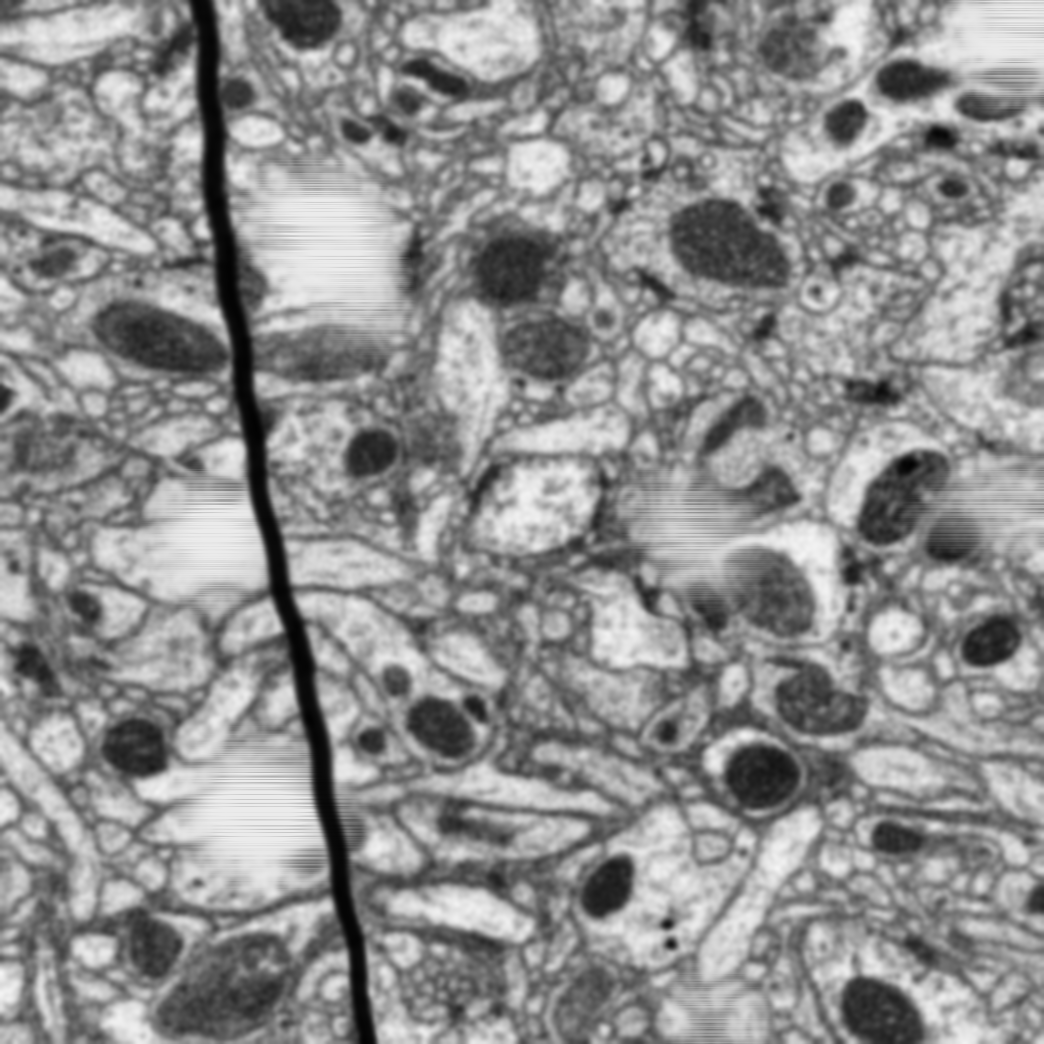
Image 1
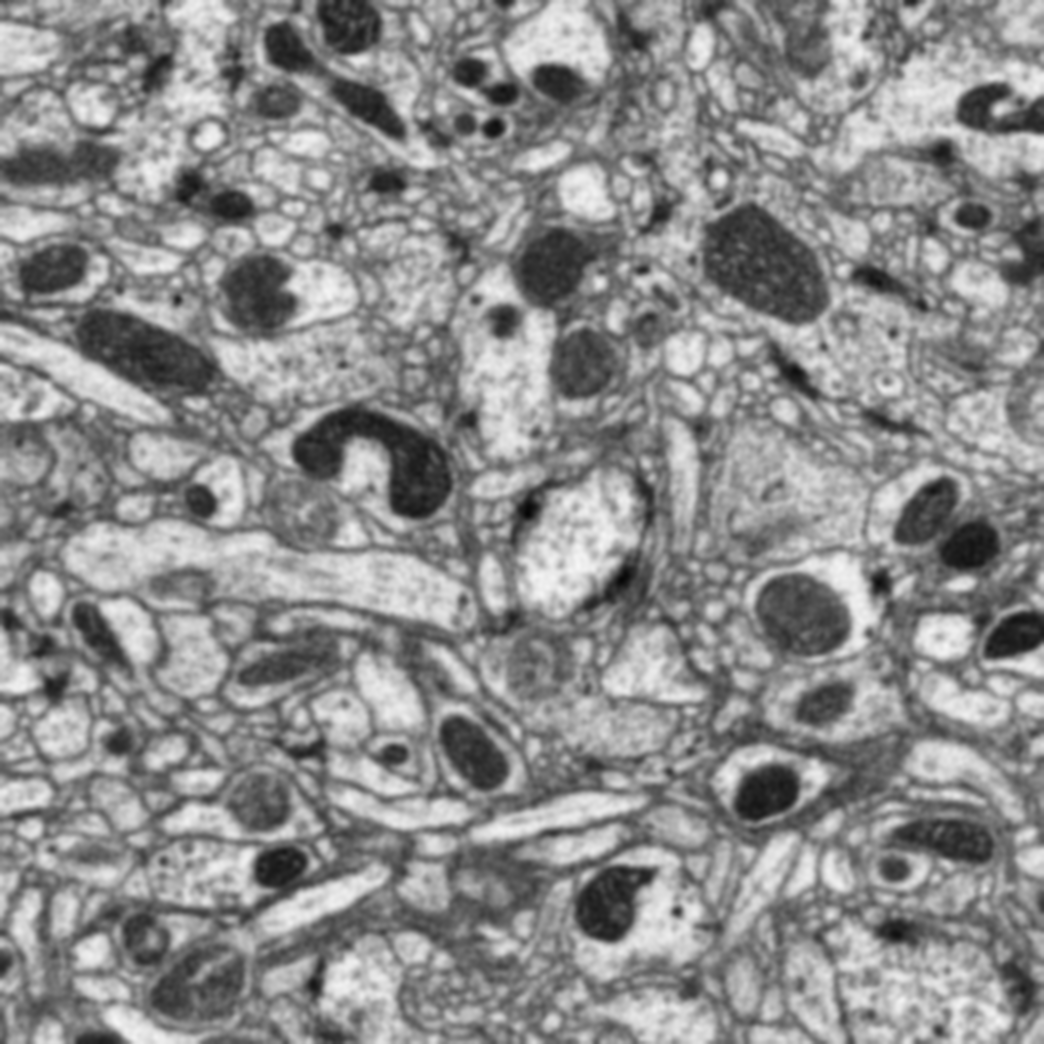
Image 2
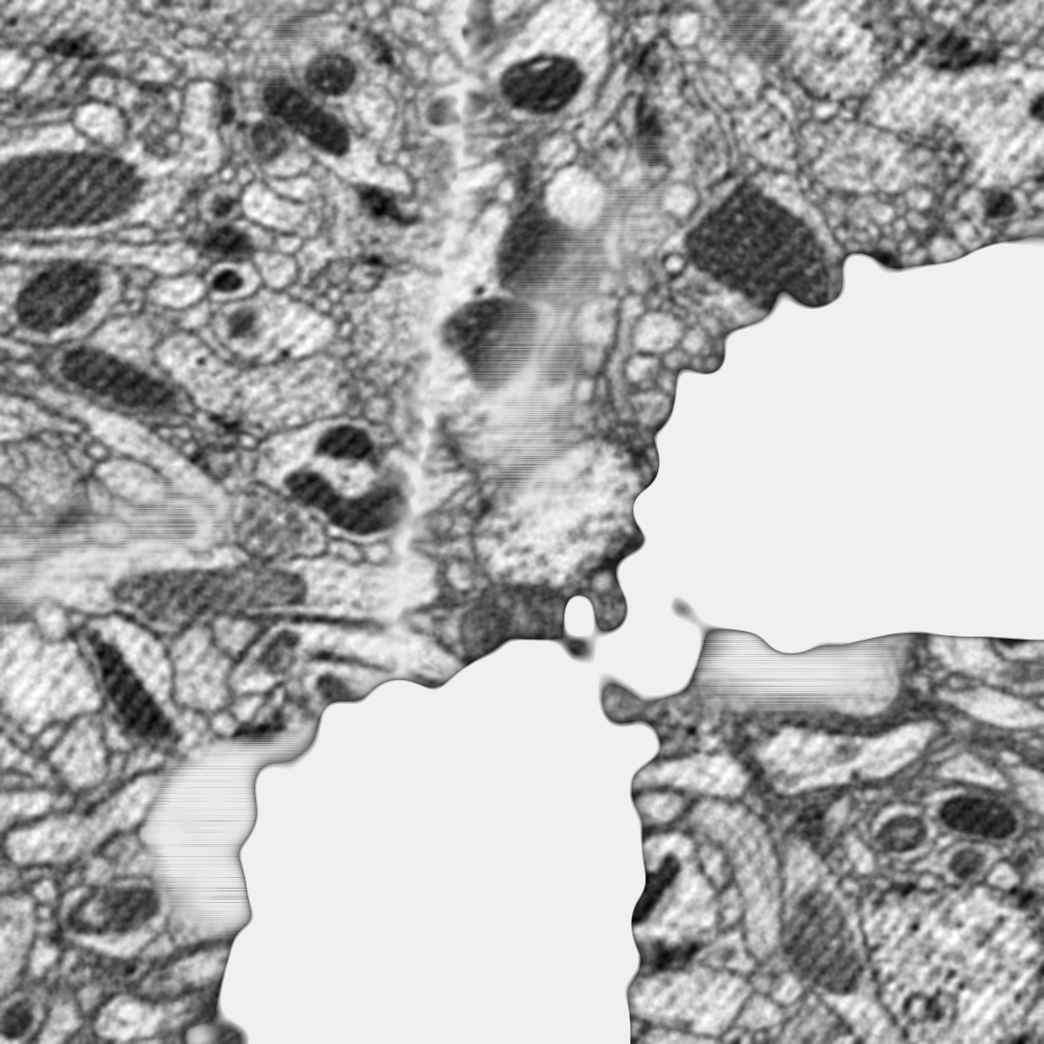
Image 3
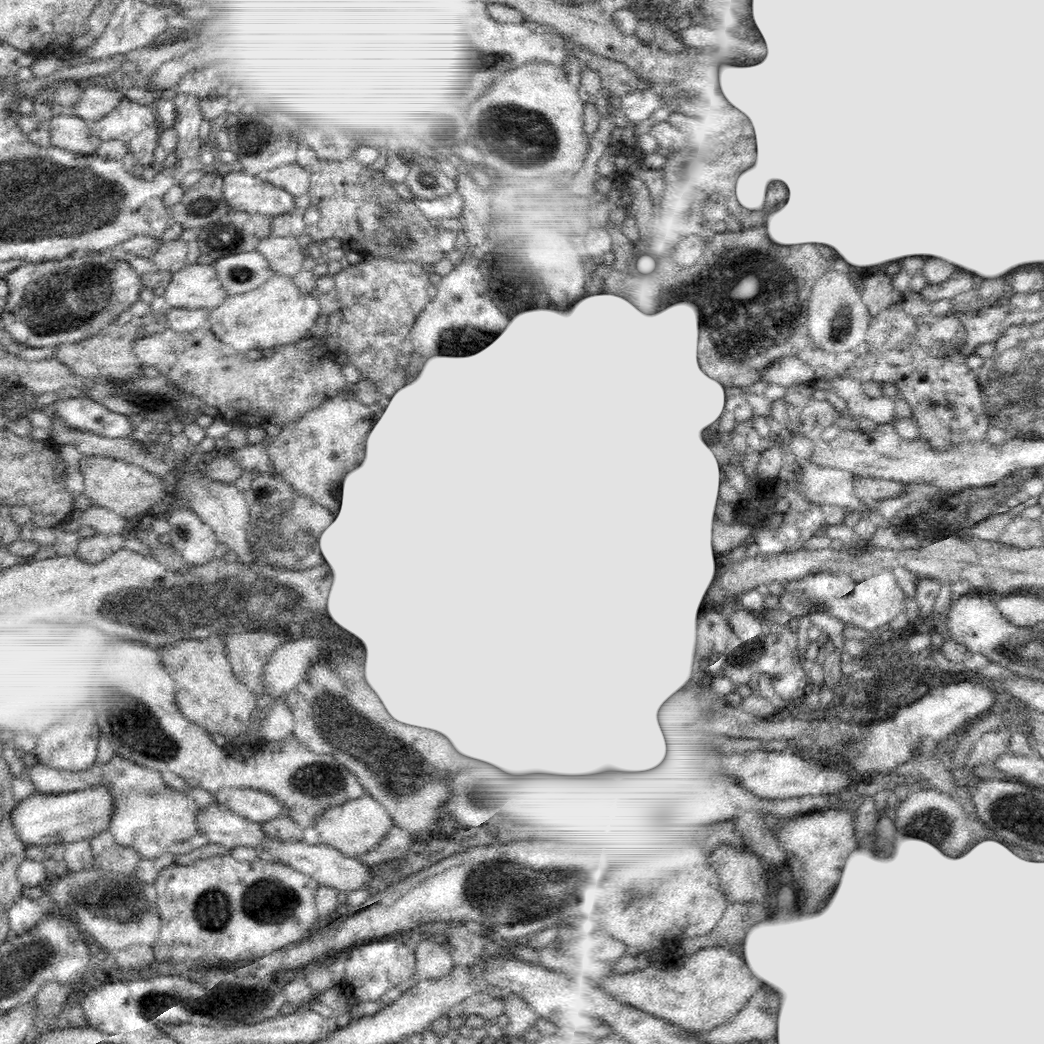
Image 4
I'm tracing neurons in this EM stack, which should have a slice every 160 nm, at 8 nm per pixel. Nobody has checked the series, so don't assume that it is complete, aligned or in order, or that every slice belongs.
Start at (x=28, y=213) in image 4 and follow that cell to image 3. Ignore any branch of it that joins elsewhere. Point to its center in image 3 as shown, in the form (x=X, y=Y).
(x=41, y=181)

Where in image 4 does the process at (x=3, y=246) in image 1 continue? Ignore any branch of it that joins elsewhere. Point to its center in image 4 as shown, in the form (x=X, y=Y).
(x=49, y=305)

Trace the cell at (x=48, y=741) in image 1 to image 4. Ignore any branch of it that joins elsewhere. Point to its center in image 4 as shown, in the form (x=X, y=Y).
(x=72, y=744)

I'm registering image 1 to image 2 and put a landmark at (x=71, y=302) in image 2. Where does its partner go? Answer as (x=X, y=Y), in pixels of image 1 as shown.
(x=77, y=294)

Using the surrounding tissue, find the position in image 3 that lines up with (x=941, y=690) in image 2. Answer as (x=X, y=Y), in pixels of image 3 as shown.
(x=941, y=684)

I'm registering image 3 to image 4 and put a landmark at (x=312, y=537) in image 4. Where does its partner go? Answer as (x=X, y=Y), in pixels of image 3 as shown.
(x=305, y=538)

